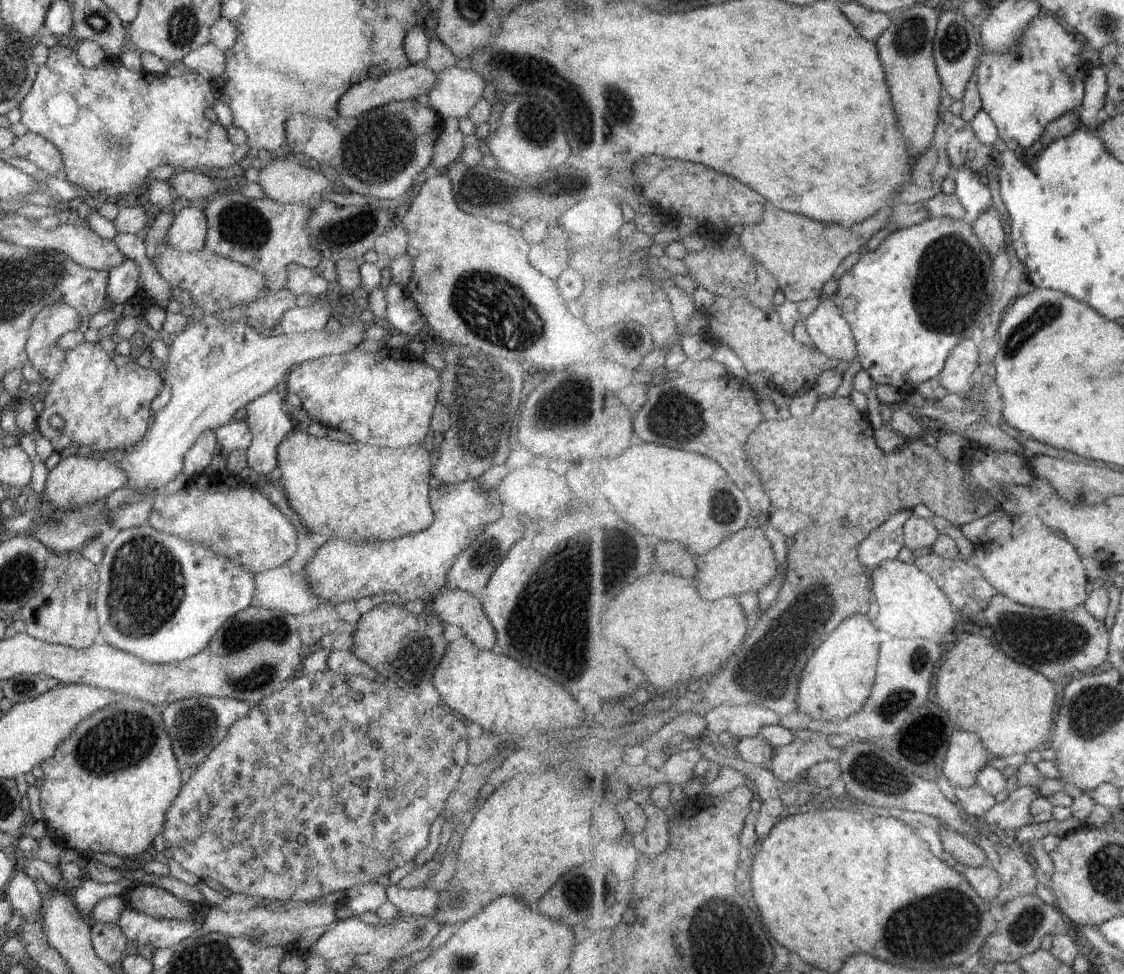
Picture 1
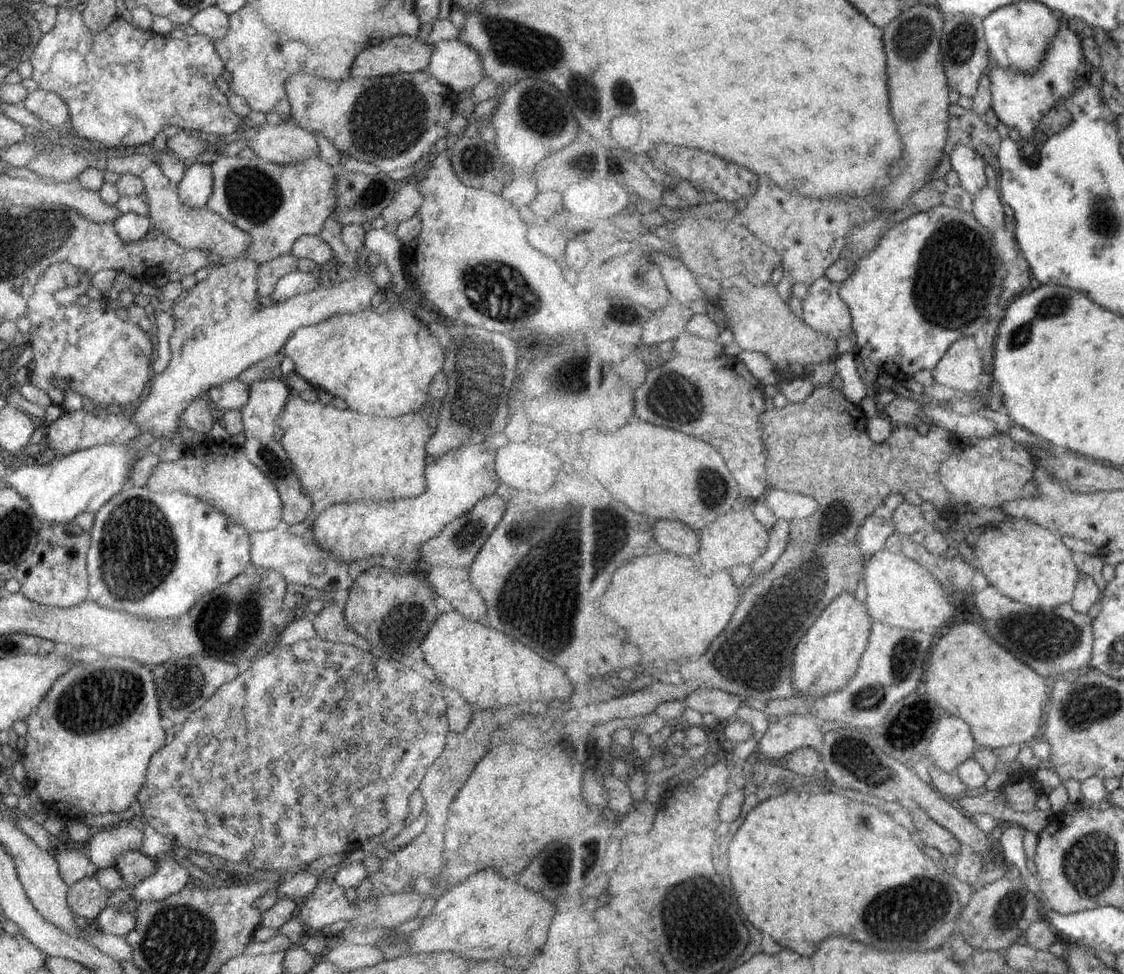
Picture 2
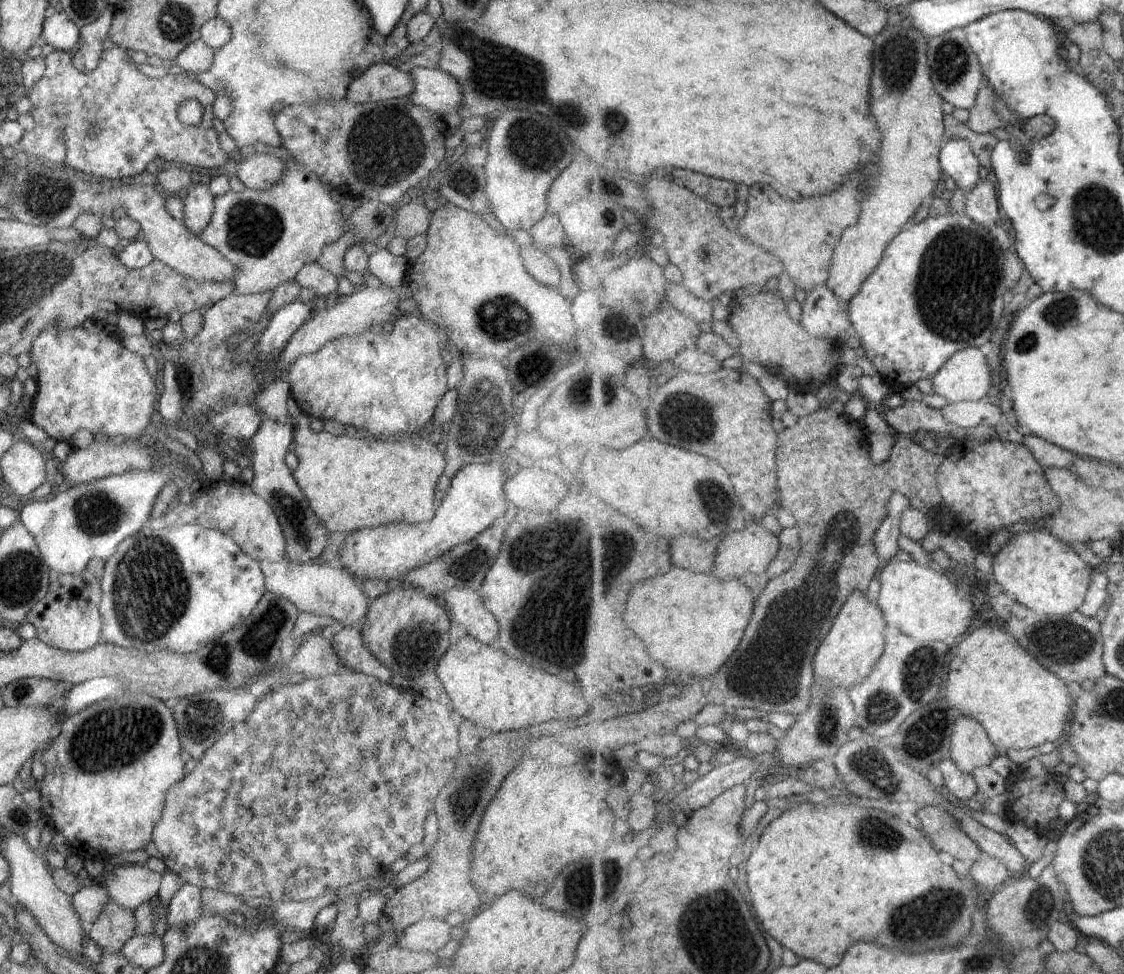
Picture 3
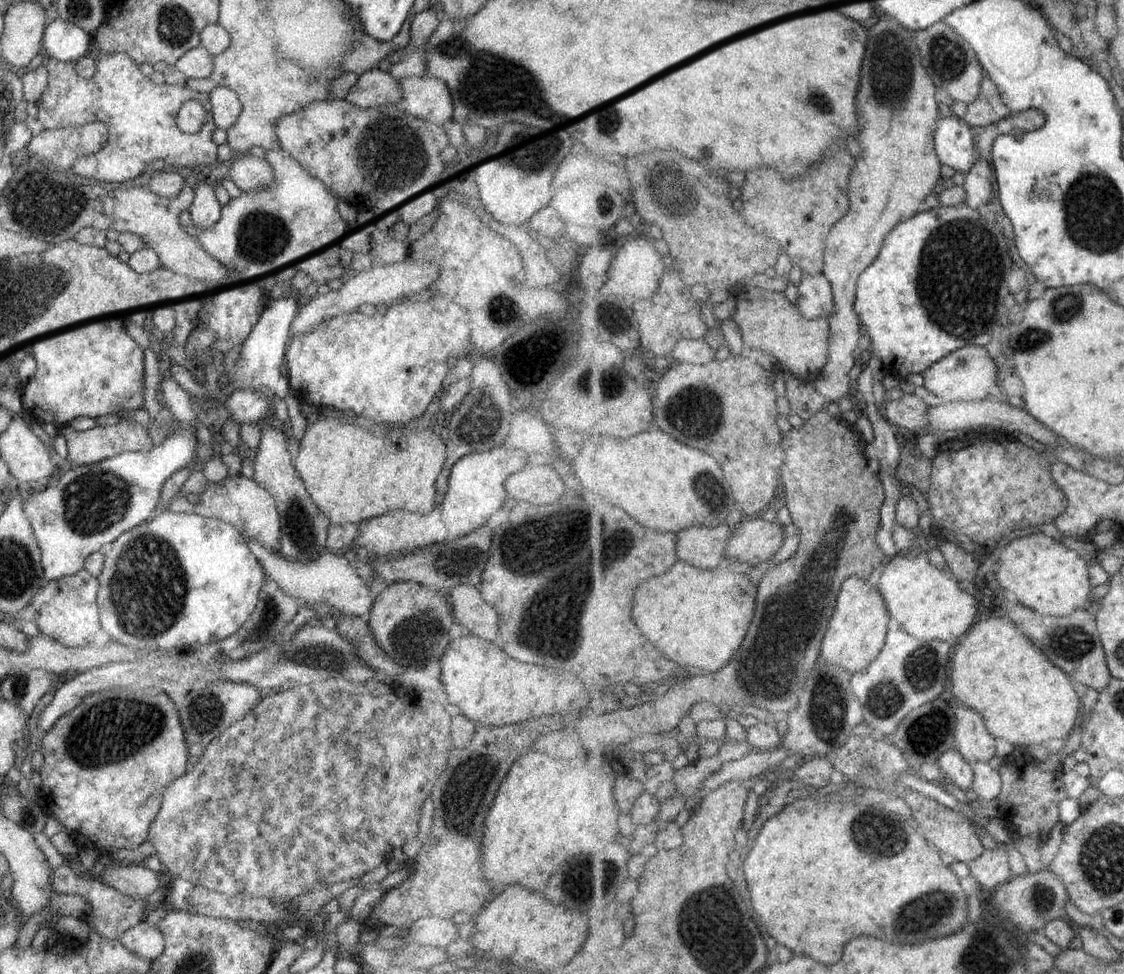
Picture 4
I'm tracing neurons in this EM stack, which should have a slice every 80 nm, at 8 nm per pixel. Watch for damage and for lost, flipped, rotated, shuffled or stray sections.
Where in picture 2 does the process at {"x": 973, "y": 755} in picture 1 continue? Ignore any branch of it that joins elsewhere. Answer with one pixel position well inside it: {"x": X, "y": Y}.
{"x": 953, "y": 743}

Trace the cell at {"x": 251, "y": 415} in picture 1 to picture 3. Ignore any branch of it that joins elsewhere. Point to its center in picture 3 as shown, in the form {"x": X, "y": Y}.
{"x": 305, "y": 536}

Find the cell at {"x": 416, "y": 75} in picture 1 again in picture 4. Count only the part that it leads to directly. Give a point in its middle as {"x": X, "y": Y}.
{"x": 376, "y": 89}

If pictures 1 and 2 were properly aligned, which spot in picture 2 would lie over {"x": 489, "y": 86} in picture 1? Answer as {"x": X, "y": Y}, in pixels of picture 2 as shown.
{"x": 497, "y": 61}

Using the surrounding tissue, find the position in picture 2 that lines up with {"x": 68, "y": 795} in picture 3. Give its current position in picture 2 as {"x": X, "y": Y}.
{"x": 50, "y": 754}

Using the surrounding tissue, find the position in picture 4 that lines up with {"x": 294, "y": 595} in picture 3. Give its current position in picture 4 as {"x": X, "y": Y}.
{"x": 292, "y": 589}

